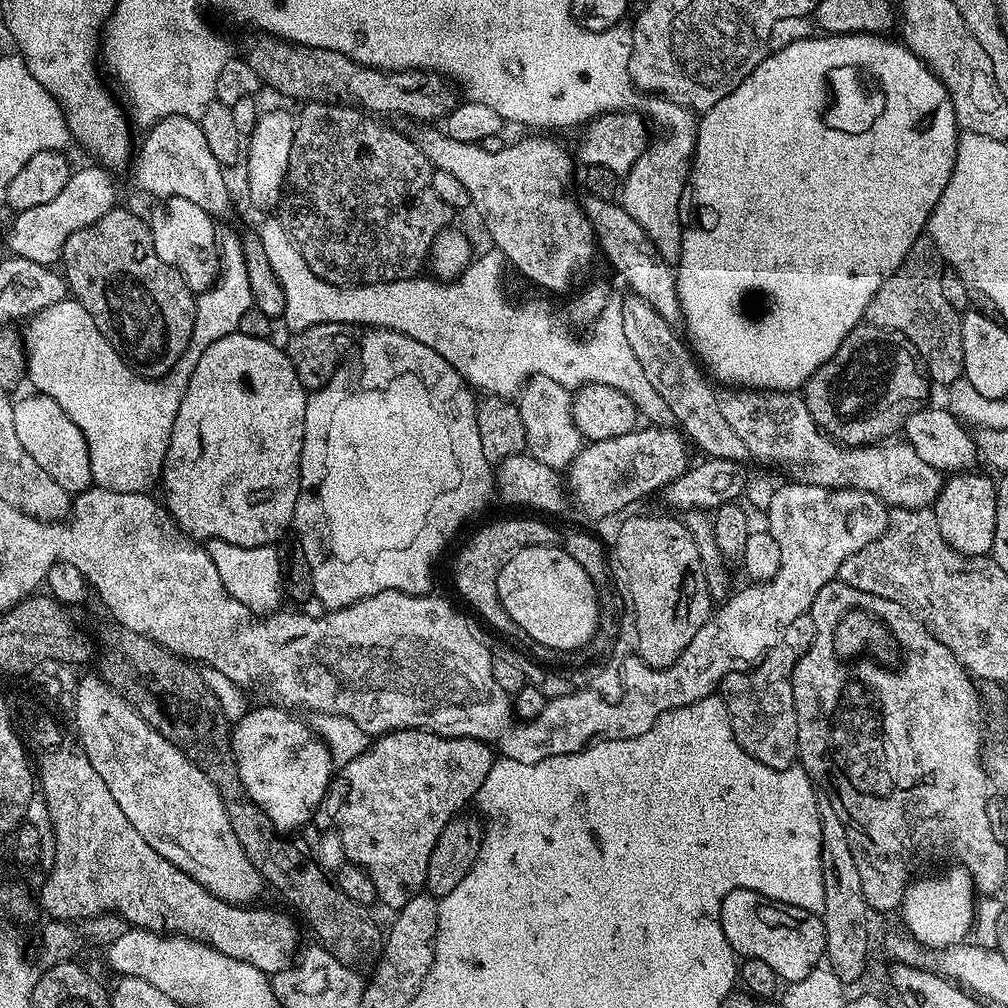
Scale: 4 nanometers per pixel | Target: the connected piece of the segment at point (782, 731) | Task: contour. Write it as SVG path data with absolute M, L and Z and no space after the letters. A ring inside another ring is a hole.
M811 615L799 616L786 626L778 646L747 672L731 672L722 678L718 695L724 701L734 738L748 753L774 770L786 770L798 760L798 714L794 710L792 675L802 654L812 645L816 627Z

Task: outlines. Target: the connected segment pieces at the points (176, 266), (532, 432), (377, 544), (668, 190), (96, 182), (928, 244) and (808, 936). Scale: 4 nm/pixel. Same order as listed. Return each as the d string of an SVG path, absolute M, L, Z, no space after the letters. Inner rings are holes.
M170 197L157 203L150 216L154 250L186 282L193 294L208 291L218 279L218 236L212 233L213 217L182 197Z
M533 376L518 393L518 407L522 430L526 430L527 455L538 458L553 470L567 469L572 459L580 453L582 437L572 417L572 396L554 378Z
M368 330L365 331L365 336L360 340L360 353L356 356L356 361L347 368L341 366L336 369L331 378L325 382L322 387L315 389L309 395L306 402L306 422L304 423L304 437L302 438L302 454L300 455L300 493L298 494L298 502L294 510L294 518L292 524L294 525L294 532L296 528L296 536L298 539L298 547L306 554L306 562L312 571L312 594L318 601L321 600L328 610L335 610L337 608L345 608L359 600L370 598L374 594L382 594L386 590L394 590L395 592L405 592L411 596L422 596L433 591L432 588L432 567L436 564L436 559L440 556L440 551L447 546L452 540L452 535L471 518L475 512L480 512L488 504L488 499L494 496L494 468L489 464L486 454L482 454L482 438L478 438L478 418L476 417L476 406L478 403L477 397L474 395L473 389L470 387L468 381L464 380L458 374L458 370L454 370L454 366L450 366L450 362L446 362L446 358L442 358L442 354L438 354L435 350L430 350L430 346L422 346L422 342L418 342L409 336L403 336L397 332L390 332L387 330Z
M645 95L638 105L641 113L647 114L660 128L668 131L656 145L634 162L634 166L623 177L624 200L622 207L640 224L649 241L656 240L654 251L665 264L675 265L680 258L680 199L685 199L690 184L692 151L696 149L697 117L688 109L678 106L661 96Z
M93 164L69 175L66 186L56 198L39 206L17 213L8 236L8 246L13 255L49 266L62 257L66 239L75 230L92 225L117 205L116 186L105 167Z
M920 236L914 246L910 246L906 258L902 258L898 270L894 270L894 274L882 282L878 294L870 298L864 320L876 328L904 336L913 353L926 365L929 381L933 385L949 386L964 375L964 355L961 313L952 308L942 294L942 278L945 275L946 265L938 246L934 246L931 236Z
M739 888L730 890L730 894L722 898L720 921L728 947L737 957L766 962L766 966L788 984L806 978L806 974L825 959L824 921L817 913L807 912L805 908L789 908L754 890Z

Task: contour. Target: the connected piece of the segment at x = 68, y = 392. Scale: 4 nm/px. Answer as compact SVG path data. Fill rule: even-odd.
M65 298L62 302L58 302L54 306L50 306L46 310L36 313L31 317L28 328L28 344L26 340L26 380L33 384L35 391L41 396L49 396L62 408L62 410L72 419L73 423L80 428L81 434L85 438L88 447L90 460L90 470L92 471L92 482L97 488L105 488L106 490L114 490L122 494L134 494L135 492L148 492L151 484L161 479L164 470L164 459L166 458L166 450L170 446L170 434L174 430L174 418L178 414L178 406L182 402L182 398L186 394L184 386L184 376L180 376L180 372L176 372L173 376L170 372L166 378L145 378L139 376L129 366L125 360L120 357L117 352L115 343L109 337L103 336L98 330L98 326L94 326L94 318L90 318L90 314L86 314L86 310L78 303L78 301Z

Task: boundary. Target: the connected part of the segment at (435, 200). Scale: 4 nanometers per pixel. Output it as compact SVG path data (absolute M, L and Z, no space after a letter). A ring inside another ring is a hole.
M308 102L296 116L296 129L294 130L294 146L290 150L290 162L288 163L288 179L286 191L282 196L282 203L278 208L279 219L284 221L288 233L292 235L292 243L306 258L306 262L314 274L318 274L326 282L351 286L354 284L381 284L382 282L394 282L395 280L411 280L417 275L420 267L425 267L432 251L432 243L438 238L438 234L453 223L454 210L434 194L432 185L432 173L434 171L431 162L426 158L423 148L415 139L407 140L398 132L379 124L379 119L365 114L359 107L343 108L340 102Z

